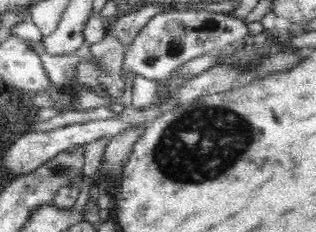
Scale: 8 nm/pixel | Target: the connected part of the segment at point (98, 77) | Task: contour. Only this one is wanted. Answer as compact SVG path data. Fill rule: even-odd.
M105 35L103 41L91 45L95 55L95 69L79 69L75 83L103 87L105 95L121 97L125 93L125 81L121 79L121 65L124 64L126 46L115 37Z

